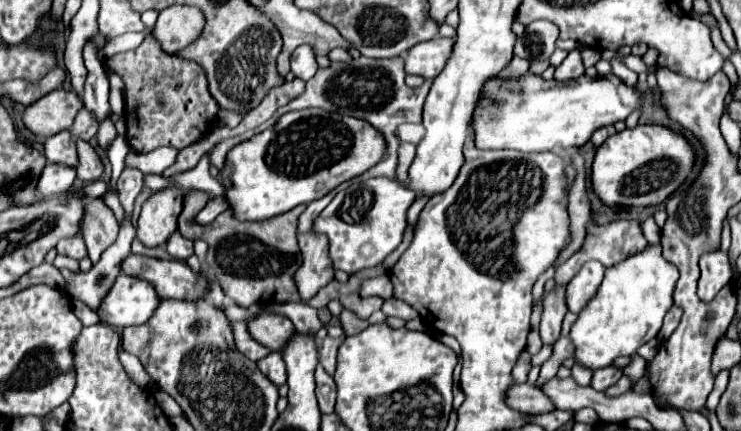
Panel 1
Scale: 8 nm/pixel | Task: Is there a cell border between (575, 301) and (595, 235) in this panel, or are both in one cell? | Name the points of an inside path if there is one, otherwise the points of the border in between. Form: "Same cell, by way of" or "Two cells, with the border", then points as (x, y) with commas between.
Two cells, with the border (567, 284), (576, 276), (576, 273), (580, 271), (582, 265), (584, 263), (587, 263), (588, 261), (599, 261), (602, 265), (605, 265), (607, 268)

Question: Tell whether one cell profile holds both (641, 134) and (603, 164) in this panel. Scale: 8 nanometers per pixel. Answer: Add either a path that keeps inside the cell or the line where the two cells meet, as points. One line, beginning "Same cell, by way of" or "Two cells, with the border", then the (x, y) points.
Same cell, by way of (617, 146)

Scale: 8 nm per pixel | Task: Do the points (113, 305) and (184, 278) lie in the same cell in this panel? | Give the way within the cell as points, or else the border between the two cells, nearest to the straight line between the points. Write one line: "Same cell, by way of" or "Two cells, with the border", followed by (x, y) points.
Two cells, with the border (121, 274), (141, 279), (142, 281), (148, 281), (148, 283), (153, 285), (161, 299)

